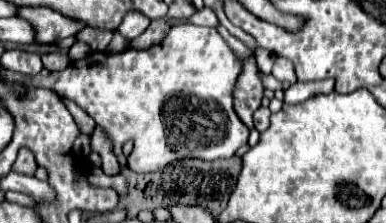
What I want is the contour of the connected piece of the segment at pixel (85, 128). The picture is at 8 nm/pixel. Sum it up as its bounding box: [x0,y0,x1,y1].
[64,99,96,135]

